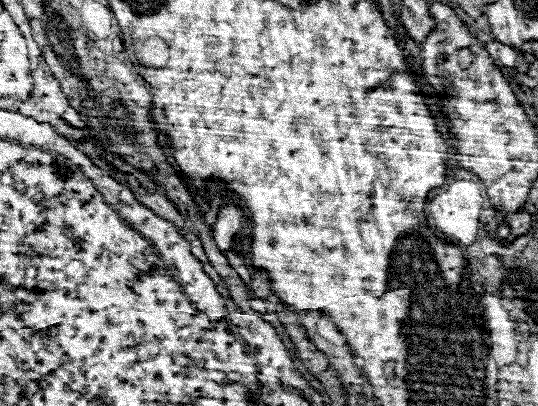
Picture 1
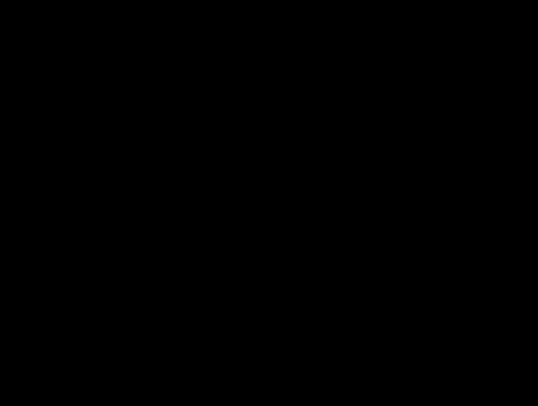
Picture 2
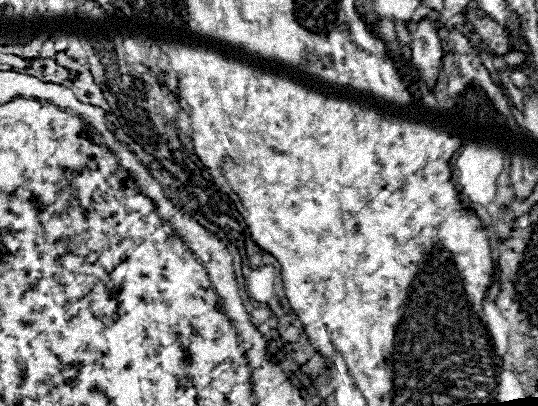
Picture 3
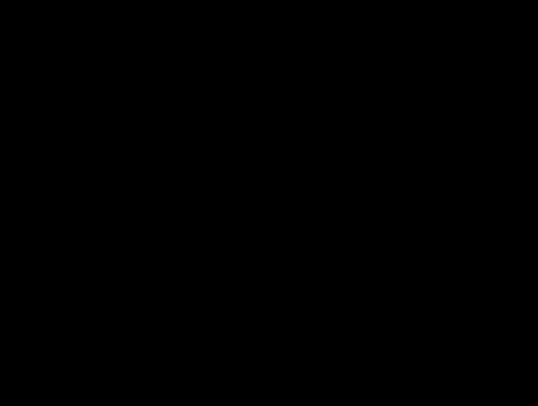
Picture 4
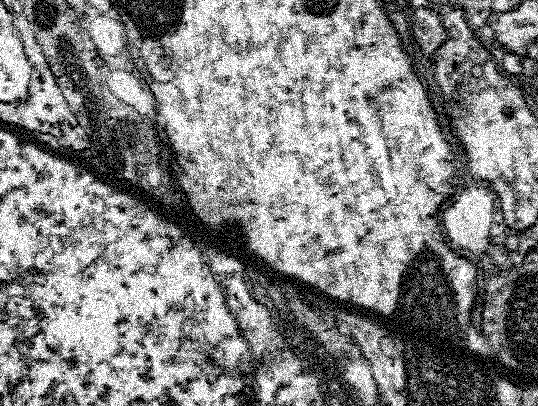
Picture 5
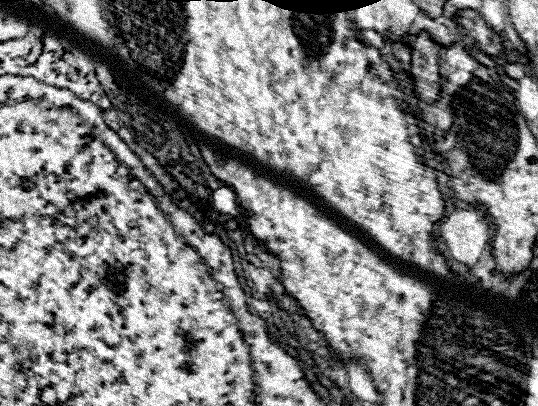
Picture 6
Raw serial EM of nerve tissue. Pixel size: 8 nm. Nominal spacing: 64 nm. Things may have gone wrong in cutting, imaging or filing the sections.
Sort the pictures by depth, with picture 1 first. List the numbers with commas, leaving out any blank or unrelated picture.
1, 5, 3, 6

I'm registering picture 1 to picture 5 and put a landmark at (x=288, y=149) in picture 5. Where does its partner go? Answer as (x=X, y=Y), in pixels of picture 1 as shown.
(x=283, y=130)

